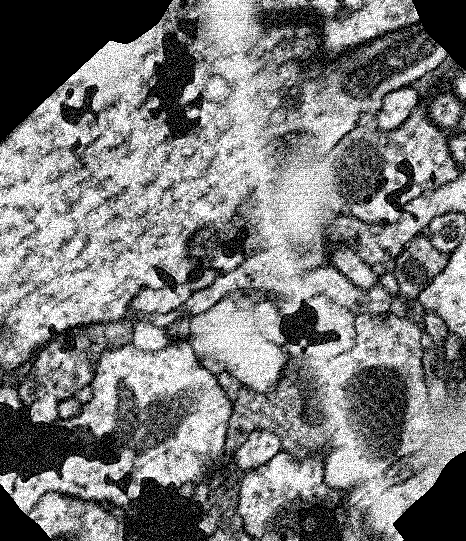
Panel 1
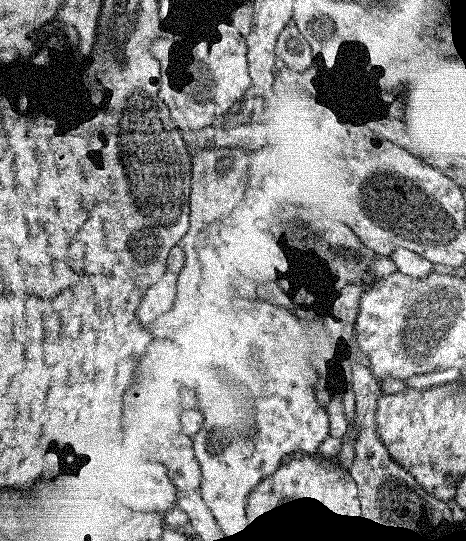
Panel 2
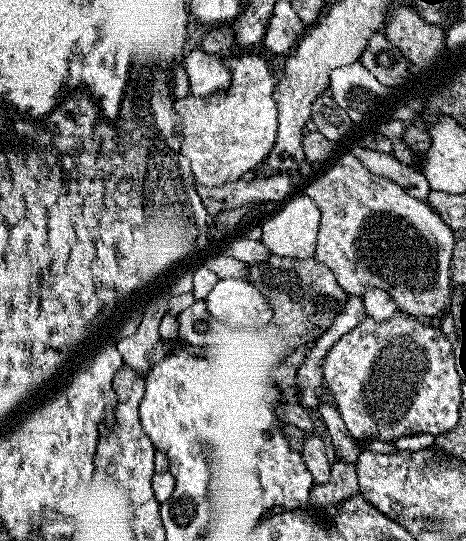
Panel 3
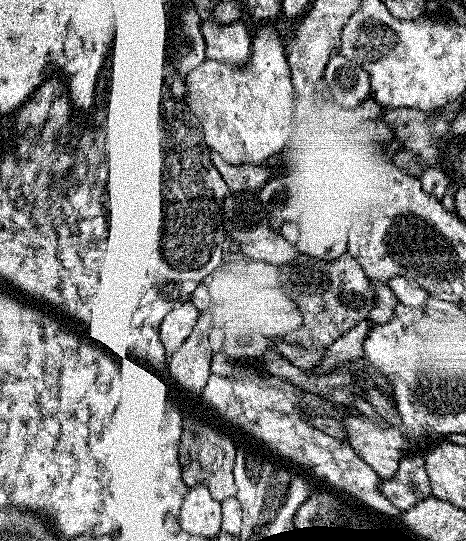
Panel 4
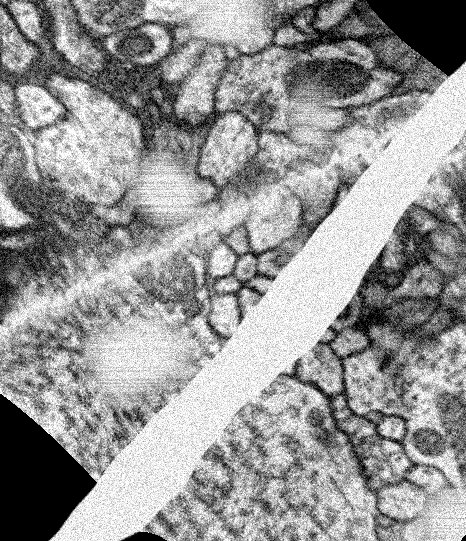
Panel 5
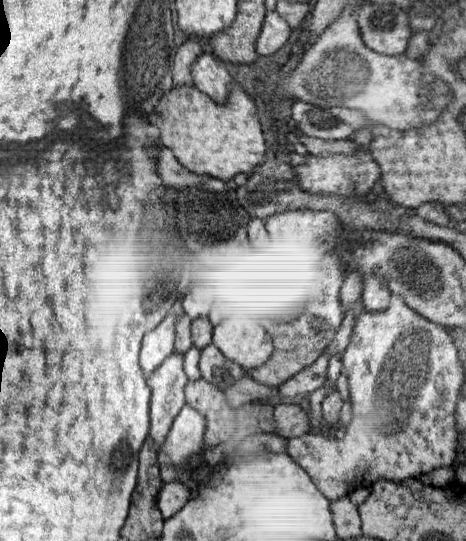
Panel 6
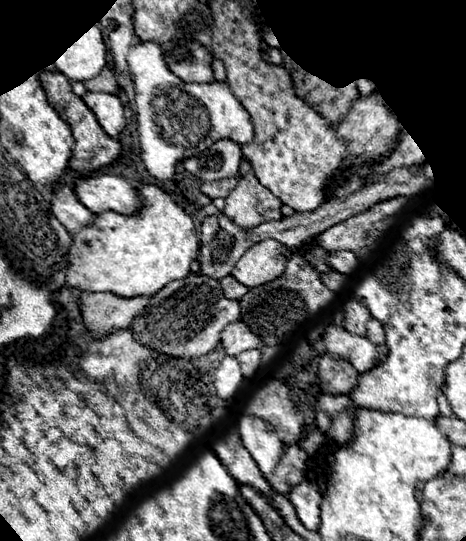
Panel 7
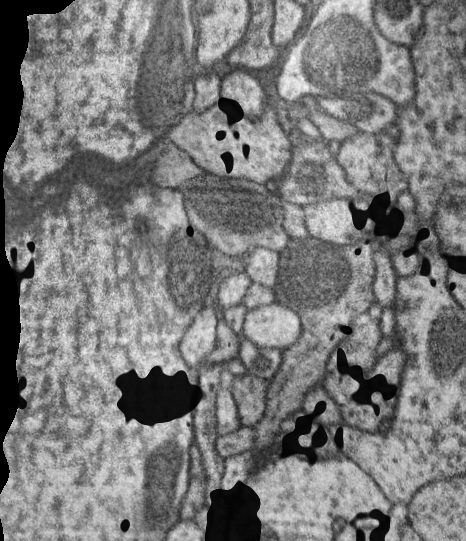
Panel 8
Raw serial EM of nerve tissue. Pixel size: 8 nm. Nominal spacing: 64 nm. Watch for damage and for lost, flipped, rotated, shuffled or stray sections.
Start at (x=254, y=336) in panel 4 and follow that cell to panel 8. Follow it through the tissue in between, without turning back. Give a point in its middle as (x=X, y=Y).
(x=264, y=363)

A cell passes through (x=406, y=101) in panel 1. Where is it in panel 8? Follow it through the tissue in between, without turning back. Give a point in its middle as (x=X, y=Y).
(x=245, y=92)

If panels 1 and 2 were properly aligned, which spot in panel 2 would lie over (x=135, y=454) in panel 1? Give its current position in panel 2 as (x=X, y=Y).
(x=265, y=403)

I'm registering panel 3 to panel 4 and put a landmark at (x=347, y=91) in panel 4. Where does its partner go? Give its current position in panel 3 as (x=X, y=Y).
(x=333, y=131)

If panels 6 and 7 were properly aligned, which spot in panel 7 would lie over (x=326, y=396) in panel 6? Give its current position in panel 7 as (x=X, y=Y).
(x=344, y=319)

